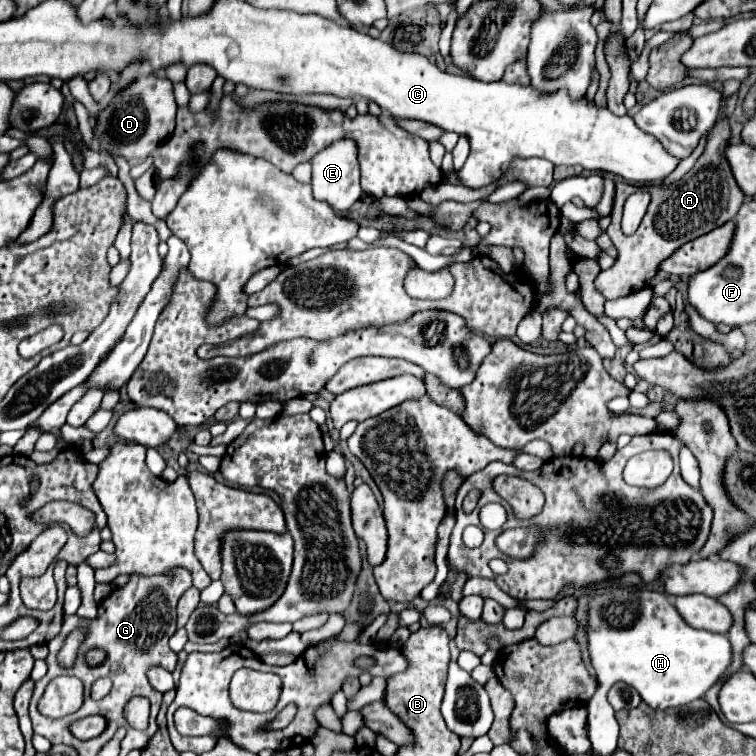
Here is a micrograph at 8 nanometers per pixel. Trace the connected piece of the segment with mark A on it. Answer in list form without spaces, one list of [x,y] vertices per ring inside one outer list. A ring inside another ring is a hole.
[[[718,120],[710,138],[708,138],[708,144],[706,144],[702,156],[696,160],[694,168],[686,176],[682,176],[678,182],[670,184],[668,188],[664,188],[662,184],[644,186],[644,190],[650,192],[652,200],[650,200],[648,212],[646,212],[640,228],[632,236],[622,234],[620,218],[622,218],[622,206],[624,206],[626,198],[632,192],[636,192],[636,186],[626,184],[622,180],[616,182],[616,196],[614,196],[614,206],[612,206],[612,214],[610,214],[612,224],[608,226],[606,234],[610,236],[614,248],[618,250],[618,256],[616,256],[616,262],[612,264],[612,268],[600,272],[600,276],[594,282],[596,290],[602,292],[608,300],[628,296],[628,294],[640,290],[642,286],[646,286],[644,282],[650,282],[656,276],[660,262],[666,260],[676,248],[722,226],[724,222],[728,222],[736,216],[736,212],[740,210],[740,206],[744,202],[744,192],[732,180],[732,170],[730,170],[728,162],[724,160],[724,148],[728,146],[728,138],[730,138],[728,120]]]

